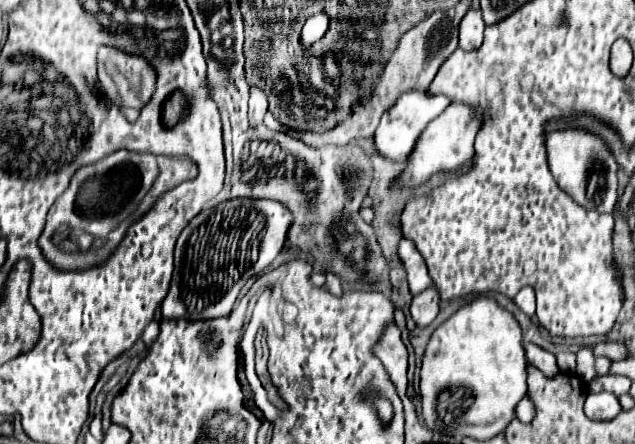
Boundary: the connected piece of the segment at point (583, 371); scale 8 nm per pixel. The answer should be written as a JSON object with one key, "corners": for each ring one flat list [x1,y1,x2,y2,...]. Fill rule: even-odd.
{"corners":[[581,348,577,352,577,376,583,378,583,382,591,382,591,378,595,378,595,356,591,348]]}

